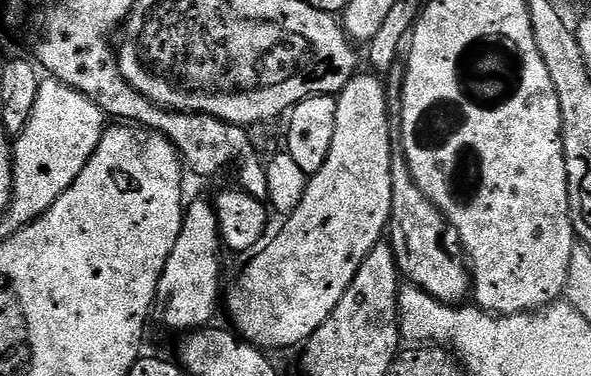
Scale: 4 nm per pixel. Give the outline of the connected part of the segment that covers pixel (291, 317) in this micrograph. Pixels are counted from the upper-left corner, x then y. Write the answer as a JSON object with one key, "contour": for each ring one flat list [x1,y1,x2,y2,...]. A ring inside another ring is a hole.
{"contour":[[373,73,361,74,354,74,353,80,343,88,340,95,336,96,335,138,331,140,331,153,327,157,327,161,323,161,323,169,319,169,319,173,309,176,307,193,303,193,303,201,299,201,299,209,295,209,295,213,288,215,282,222,285,224,282,225,281,232,273,240,270,238,252,256,254,259,242,269,241,276,234,281,230,291,228,288,227,294,224,296,223,307,224,310,225,307,229,310,230,321,228,320,228,322,231,324,232,330,247,342,254,343,256,347,260,347,266,352,274,353,273,351,279,350,280,347,293,347,296,343,298,346,312,337,315,329,319,329,319,325,323,325,323,321,327,321,327,317,331,317,331,309,335,309,335,305,339,305,339,300,343,298,343,293,347,293,351,281,355,281,355,273,359,273,359,265,363,265,367,253,371,253,371,249,375,249,375,245,386,238,392,209,391,155,392,145,395,142,395,131,394,128,393,131,389,128,389,95,385,92,384,85,380,83,382,80]]}

